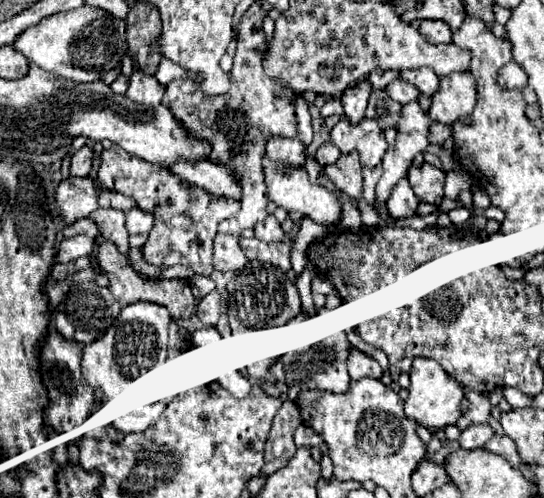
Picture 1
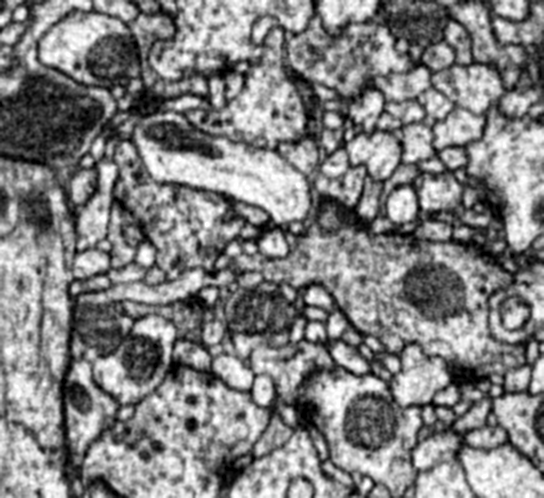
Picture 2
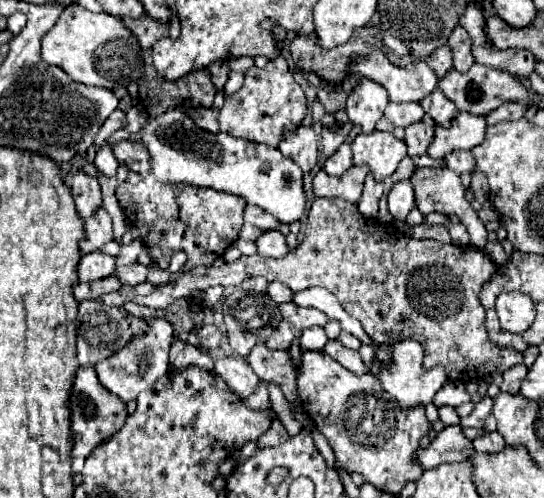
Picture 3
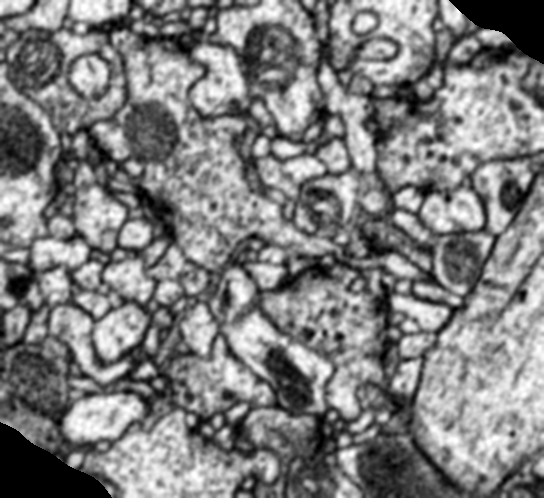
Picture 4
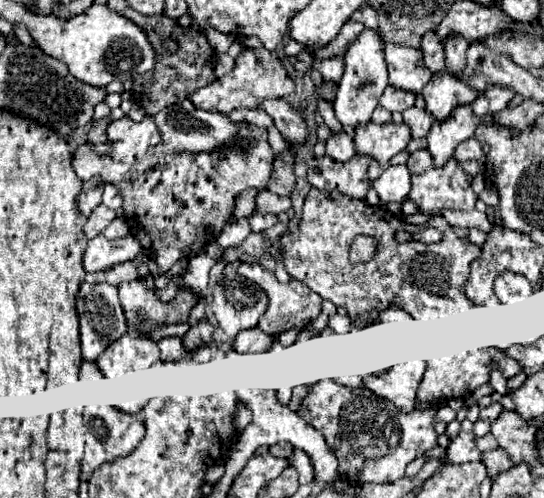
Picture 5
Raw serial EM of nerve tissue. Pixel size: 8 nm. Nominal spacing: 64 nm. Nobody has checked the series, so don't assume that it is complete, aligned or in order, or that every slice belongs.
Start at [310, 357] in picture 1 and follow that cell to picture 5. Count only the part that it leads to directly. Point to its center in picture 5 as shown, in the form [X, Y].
[252, 341]

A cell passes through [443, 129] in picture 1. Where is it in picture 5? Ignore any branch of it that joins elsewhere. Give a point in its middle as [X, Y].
[469, 150]

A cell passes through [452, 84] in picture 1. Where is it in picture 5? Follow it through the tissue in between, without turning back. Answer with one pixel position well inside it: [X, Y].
[445, 137]

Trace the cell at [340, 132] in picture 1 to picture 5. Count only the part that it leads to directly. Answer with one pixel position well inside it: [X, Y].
[382, 142]

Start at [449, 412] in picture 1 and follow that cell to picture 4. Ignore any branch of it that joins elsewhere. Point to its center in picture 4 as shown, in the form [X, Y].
[223, 85]

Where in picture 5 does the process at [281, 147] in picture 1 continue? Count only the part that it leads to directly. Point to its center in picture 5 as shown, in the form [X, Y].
[291, 127]

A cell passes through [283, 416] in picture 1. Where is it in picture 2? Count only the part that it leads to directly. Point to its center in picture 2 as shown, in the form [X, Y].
[278, 433]

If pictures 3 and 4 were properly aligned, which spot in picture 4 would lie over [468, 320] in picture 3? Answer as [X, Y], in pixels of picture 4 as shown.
[136, 91]

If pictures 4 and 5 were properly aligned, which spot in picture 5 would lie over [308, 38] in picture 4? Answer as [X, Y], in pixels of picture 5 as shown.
[347, 461]

